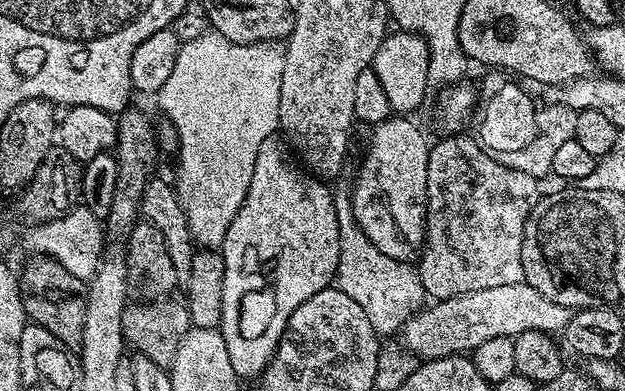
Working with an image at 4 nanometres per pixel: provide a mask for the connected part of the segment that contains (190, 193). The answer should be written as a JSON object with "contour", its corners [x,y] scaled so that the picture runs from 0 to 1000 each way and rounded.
{"contour":[[[330,84],[310,100],[298,100],[290,113],[286,146],[280,146],[280,179],[274,184],[274,197],[267,197],[267,217],[261,217],[254,243],[256,251],[264,251],[264,294],[272,304],[266,307],[280,338],[280,368],[283,366],[283,458],[280,455],[283,509],[290,517],[290,532],[296,540],[302,593],[317,634],[352,634],[376,545],[382,545],[382,535],[395,504],[395,483],[408,422],[408,391],[414,391],[414,371],[429,345],[438,343],[446,325],[443,309],[446,299],[446,217],[450,215],[454,164],[456,143],[451,123],[434,110],[378,110],[376,105],[363,105],[363,95],[355,90]]]}

